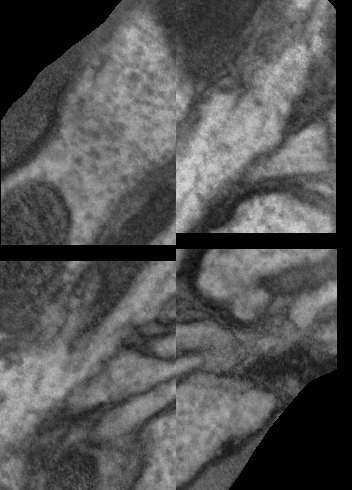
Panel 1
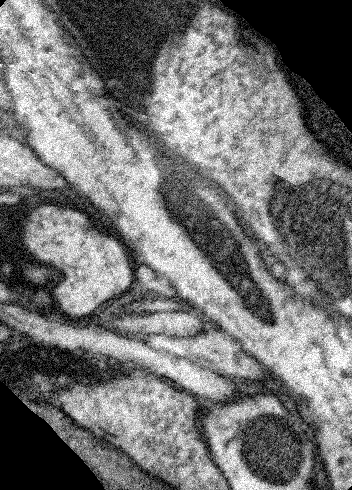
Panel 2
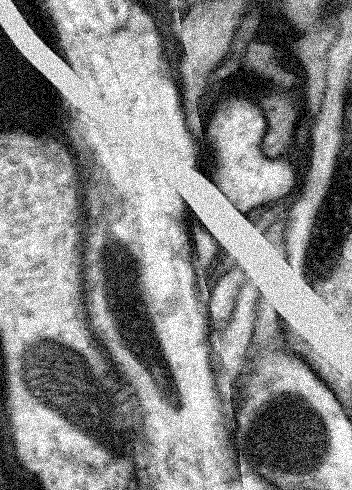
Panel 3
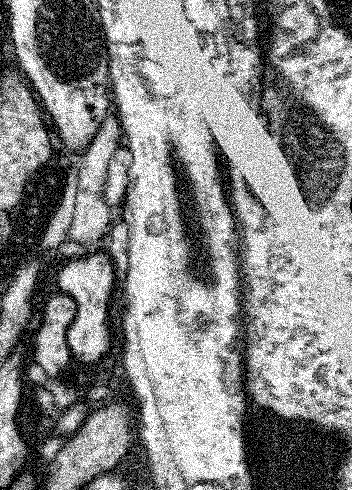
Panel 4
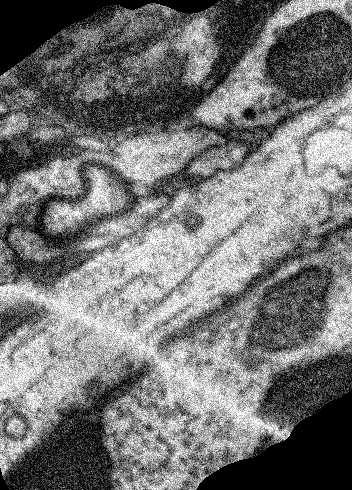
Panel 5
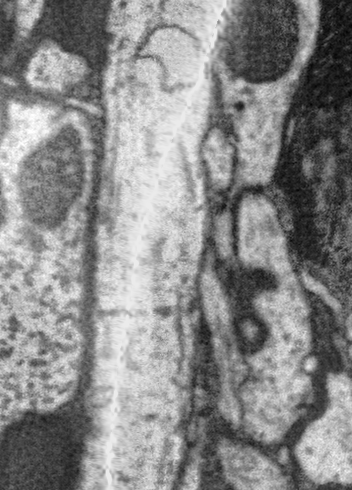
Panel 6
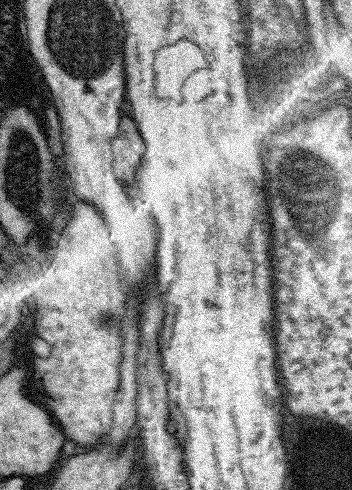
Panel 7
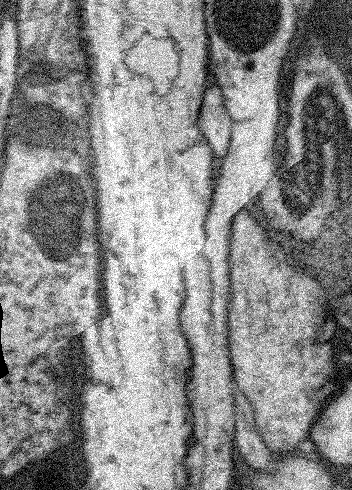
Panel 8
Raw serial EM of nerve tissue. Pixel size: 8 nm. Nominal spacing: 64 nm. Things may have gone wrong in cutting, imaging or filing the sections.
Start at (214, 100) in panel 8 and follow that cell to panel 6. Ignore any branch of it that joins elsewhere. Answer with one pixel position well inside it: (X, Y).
(217, 153)

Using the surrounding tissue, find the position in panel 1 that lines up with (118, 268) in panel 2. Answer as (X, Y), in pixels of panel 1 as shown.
(207, 276)

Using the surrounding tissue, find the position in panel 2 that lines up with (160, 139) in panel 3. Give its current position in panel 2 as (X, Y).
(77, 157)

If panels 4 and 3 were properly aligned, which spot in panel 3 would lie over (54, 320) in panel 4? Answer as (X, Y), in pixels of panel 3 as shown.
(283, 132)

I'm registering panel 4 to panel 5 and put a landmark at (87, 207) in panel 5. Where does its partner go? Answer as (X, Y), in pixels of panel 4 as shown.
(89, 306)

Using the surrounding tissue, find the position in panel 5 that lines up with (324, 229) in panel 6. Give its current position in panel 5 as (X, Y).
(111, 100)

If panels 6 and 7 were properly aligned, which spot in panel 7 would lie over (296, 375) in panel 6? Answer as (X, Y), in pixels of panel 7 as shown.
(59, 364)

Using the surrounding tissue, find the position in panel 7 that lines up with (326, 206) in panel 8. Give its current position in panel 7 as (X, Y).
(1, 225)

